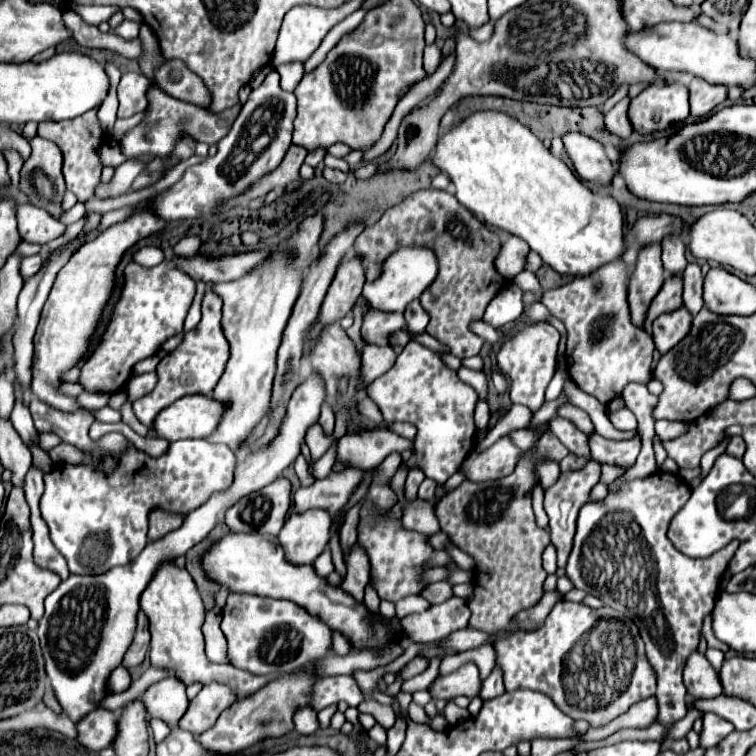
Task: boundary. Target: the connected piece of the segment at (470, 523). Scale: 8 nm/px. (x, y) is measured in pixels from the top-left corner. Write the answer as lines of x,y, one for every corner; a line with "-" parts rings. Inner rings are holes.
525,459
525,461
519,461
515,471
507,477
501,477
495,481
483,481
483,483
463,481
457,489
447,493
435,505
435,517
441,529
451,537
451,541
461,551
471,555
475,561
473,599
469,601
469,609
471,609
469,627
489,635
505,629
517,611
531,607
533,603
539,603
543,597
543,583
547,579
547,573
541,565
541,553
551,543
551,539
549,539
549,531
541,529
535,523
535,513
531,507
531,487
535,479
537,479
537,471
533,463

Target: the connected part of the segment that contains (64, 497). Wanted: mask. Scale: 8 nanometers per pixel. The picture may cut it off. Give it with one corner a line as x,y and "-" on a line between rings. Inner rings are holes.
205,439
203,441
173,441
169,445
167,453
157,457
157,459
149,457
147,453
135,449
129,443
127,453
123,453
119,457
119,467
109,475
95,471
95,467
91,467
91,465
55,465
51,473
45,473
45,493
41,497
41,515
43,515
43,519
45,519
45,523
51,531
51,541
57,547
57,551
65,557
67,565
69,565
69,571
77,573
77,575
99,575
99,573
105,573
105,571
117,567
117,565
127,565
129,561
133,561
143,551
143,547
149,541
147,539
147,515
153,507
163,507
165,511
171,511
171,513
189,513
189,511
201,507
213,493
219,493
221,489
225,491
229,487
229,483
233,483
233,471
235,471
235,453
223,443
211,443
211,441
205,441

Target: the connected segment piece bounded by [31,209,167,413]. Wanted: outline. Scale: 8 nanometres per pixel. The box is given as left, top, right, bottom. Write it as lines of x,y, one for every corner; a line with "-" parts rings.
135,209
127,219
107,227
93,241
85,243
77,253
73,253
69,263
57,273
55,285
41,311
37,333
33,337
35,353
33,353
33,367
31,367
31,375
33,375
31,391
37,399
45,401
47,405
65,413
75,413
83,409
77,397
63,395
61,375
73,369
81,359
85,359
89,351
89,343
101,321
103,309
107,307
113,295
115,271
123,255
141,239
167,227
167,221
153,213
155,213
153,209

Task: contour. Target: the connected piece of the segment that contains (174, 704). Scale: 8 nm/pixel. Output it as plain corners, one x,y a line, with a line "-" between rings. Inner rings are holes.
167,677
151,685
143,693
143,699
149,715
159,717
165,723
177,723
177,719
181,719
181,715
187,711
185,683
177,677

